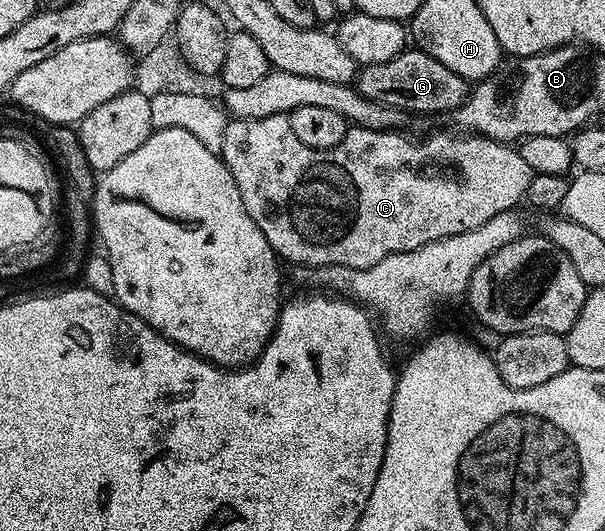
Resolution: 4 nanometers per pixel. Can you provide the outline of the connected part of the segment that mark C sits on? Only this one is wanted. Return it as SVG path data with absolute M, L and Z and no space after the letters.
M287 114L268 115L264 119L240 120L233 118L224 133L224 147L220 154L232 177L236 180L236 185L240 189L240 195L244 202L244 211L252 215L252 223L264 231L264 239L274 249L275 254L283 262L291 261L294 265L314 265L313 267L325 267L327 265L339 265L349 269L371 269L393 253L411 253L413 249L419 249L429 243L429 241L443 241L445 237L460 235L464 231L472 231L472 227L480 227L480 223L488 223L492 215L509 213L518 204L523 204L528 183L533 179L534 174L524 163L524 159L518 154L517 148L513 144L493 141L487 137L477 135L459 135L457 132L434 133L427 141L413 141L410 137L405 137L405 132L372 131L371 129L359 129L357 127L347 128L344 139L336 147L331 149L317 149L308 147L308 143L300 143L296 139L290 126L290 119Z

